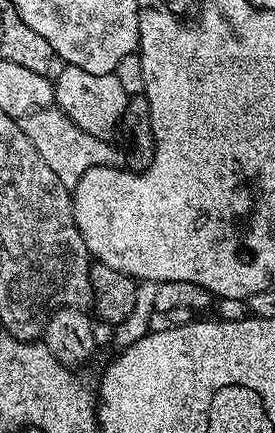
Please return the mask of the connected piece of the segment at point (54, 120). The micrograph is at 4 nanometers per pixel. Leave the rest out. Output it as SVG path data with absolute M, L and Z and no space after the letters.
M59 108L34 110L31 114L19 119L19 123L22 132L30 136L30 144L38 148L42 160L46 160L50 168L54 168L54 176L58 176L58 180L62 180L62 184L69 188L74 188L87 170L104 168L107 162L118 159L120 155L115 145L87 134Z

